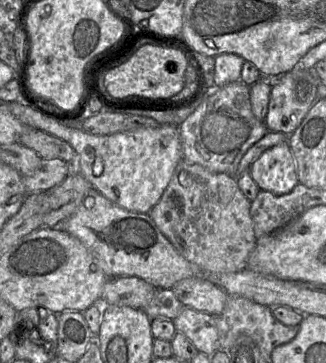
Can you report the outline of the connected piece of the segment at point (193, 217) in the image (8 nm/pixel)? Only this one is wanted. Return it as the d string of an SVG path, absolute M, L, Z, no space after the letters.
M182 159L150 216L184 258L209 275L219 275L247 268L257 240L250 206L236 176L215 173Z

